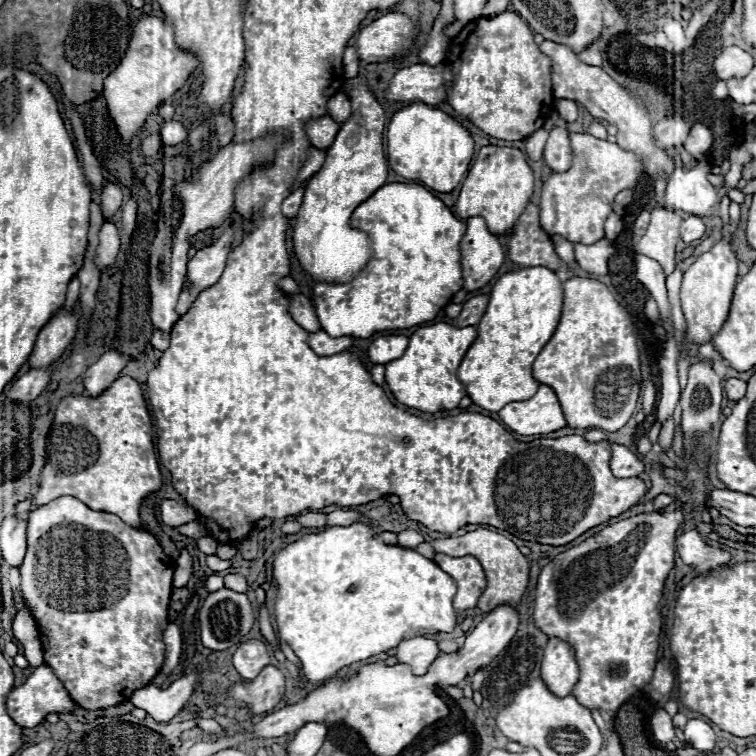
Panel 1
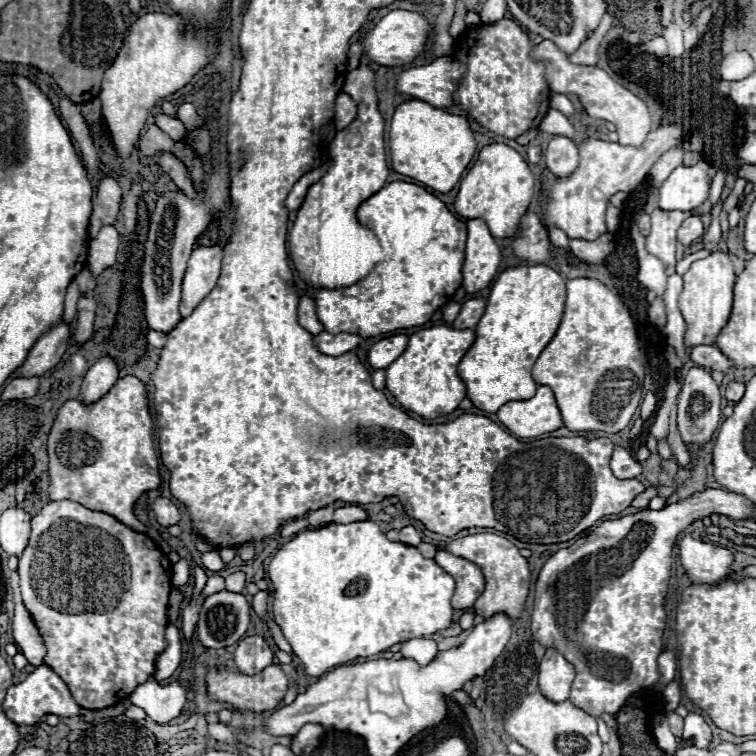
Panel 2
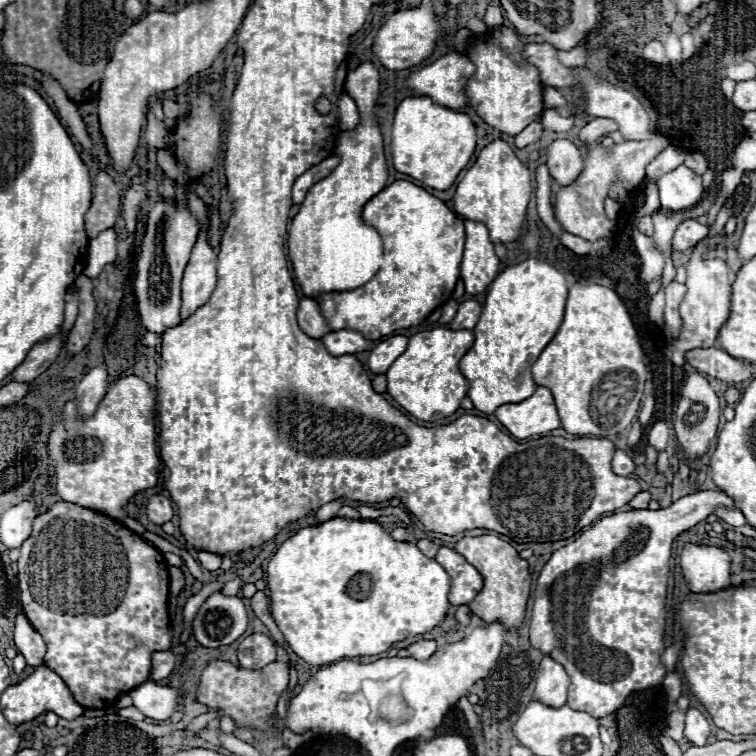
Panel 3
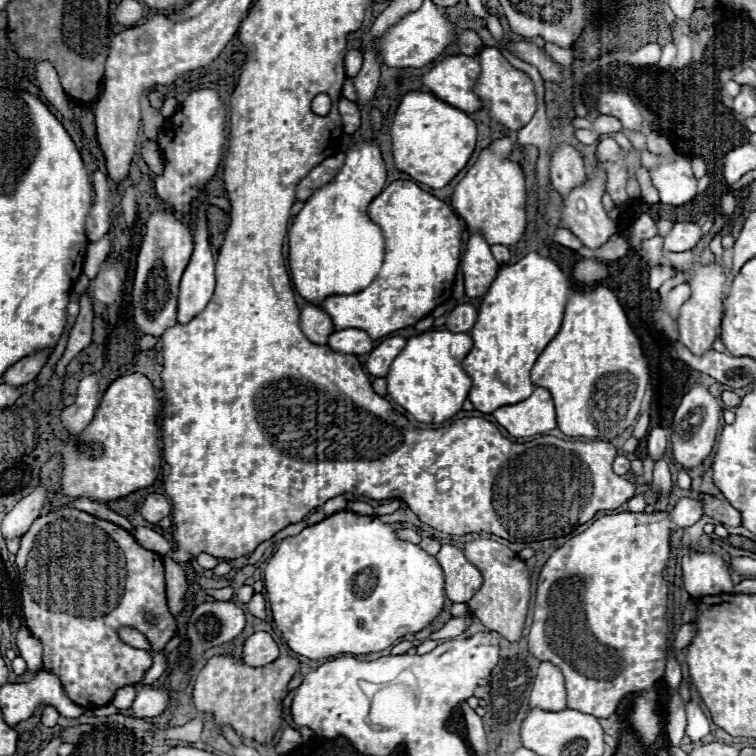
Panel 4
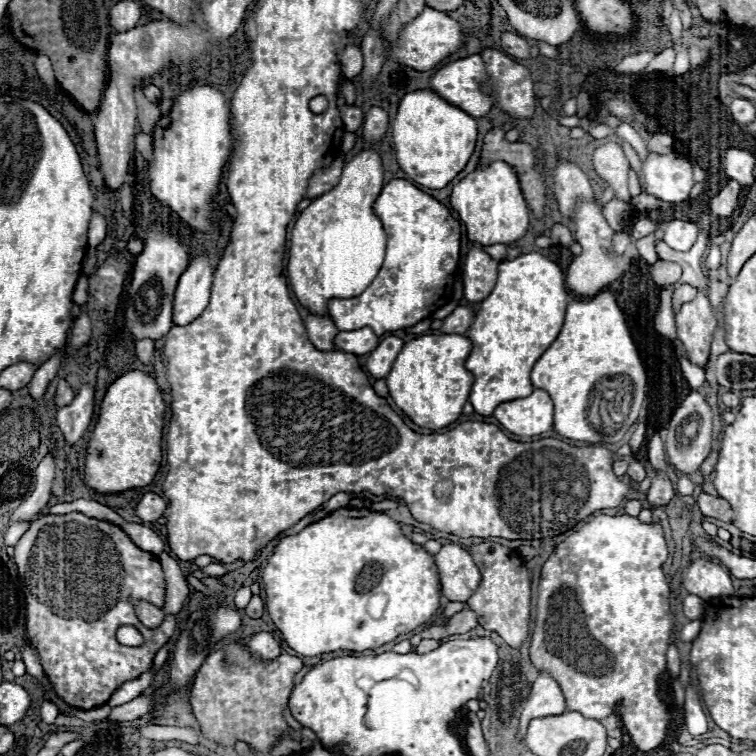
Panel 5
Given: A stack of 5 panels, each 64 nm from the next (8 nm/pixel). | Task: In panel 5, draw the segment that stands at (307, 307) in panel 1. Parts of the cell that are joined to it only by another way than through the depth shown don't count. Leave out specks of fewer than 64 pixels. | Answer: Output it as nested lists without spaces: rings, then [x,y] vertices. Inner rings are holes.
[[[308,314],[306,318],[306,332],[310,342],[320,348],[320,350],[338,350],[334,346],[334,336],[338,334],[334,322],[330,316],[320,316],[320,314]]]

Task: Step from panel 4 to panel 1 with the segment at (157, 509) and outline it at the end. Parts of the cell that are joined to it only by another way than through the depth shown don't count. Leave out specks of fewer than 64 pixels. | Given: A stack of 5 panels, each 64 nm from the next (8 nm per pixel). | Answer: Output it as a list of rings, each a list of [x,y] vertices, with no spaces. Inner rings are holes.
[[[164,500],[160,504],[160,516],[162,516],[162,522],[168,524],[168,526],[182,526],[182,524],[188,524],[192,520],[198,518],[196,510],[184,502],[178,502],[178,500]]]

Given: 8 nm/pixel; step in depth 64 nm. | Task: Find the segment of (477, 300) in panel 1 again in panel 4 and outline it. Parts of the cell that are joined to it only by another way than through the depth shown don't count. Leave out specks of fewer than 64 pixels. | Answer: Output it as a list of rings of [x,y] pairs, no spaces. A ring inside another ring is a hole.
[[[460,304],[448,316],[444,328],[450,332],[468,332],[476,324],[476,314],[478,314],[478,308],[474,304]]]

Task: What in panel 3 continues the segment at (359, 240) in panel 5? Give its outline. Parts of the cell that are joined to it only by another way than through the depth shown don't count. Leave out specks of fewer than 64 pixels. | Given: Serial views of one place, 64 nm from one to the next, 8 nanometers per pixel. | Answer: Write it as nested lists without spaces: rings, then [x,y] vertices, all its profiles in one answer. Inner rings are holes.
[[[362,62],[348,74],[344,88],[358,104],[360,122],[354,130],[338,134],[334,148],[334,154],[340,156],[338,166],[330,176],[308,190],[288,232],[288,256],[294,266],[294,276],[300,282],[302,292],[310,298],[316,298],[320,292],[354,290],[370,282],[382,264],[382,240],[378,232],[360,218],[362,206],[376,196],[388,180],[382,132],[374,114],[378,100],[376,66],[372,62]]]

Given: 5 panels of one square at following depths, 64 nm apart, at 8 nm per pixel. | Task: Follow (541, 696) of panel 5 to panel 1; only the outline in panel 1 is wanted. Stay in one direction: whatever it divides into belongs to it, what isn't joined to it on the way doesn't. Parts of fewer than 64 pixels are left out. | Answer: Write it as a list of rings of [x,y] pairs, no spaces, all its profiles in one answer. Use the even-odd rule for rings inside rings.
[[[550,638],[542,658],[542,680],[556,696],[568,696],[580,678],[574,650],[560,638]]]

